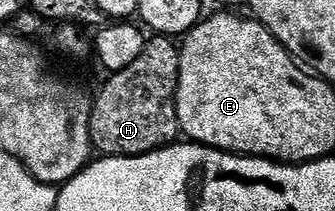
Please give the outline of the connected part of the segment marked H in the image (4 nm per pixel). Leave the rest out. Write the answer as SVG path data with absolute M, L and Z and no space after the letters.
M150 37L147 38L144 45L144 53L140 53L140 57L136 57L136 61L132 61L132 65L128 65L128 69L120 69L113 72L109 76L110 79L95 94L92 99L90 108L90 141L93 150L102 157L117 157L119 155L147 155L149 151L158 151L161 147L171 146L179 138L180 128L178 125L178 106L176 105L176 97L178 96L178 74L180 73L180 47L173 38L170 37Z

